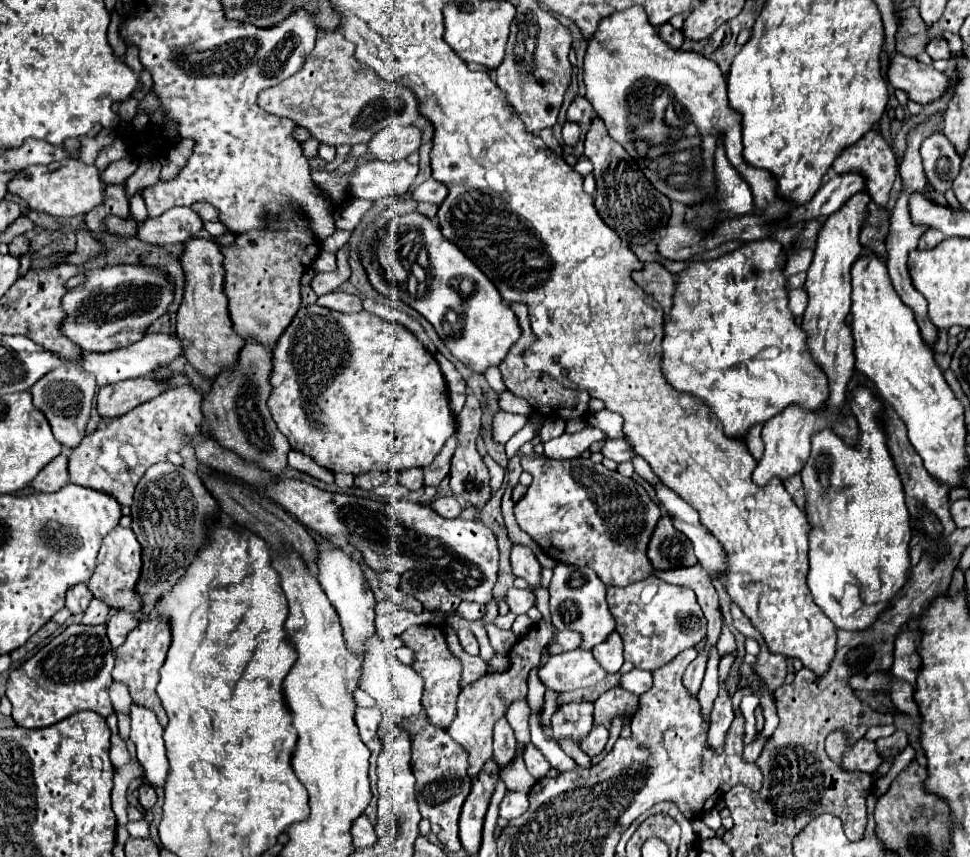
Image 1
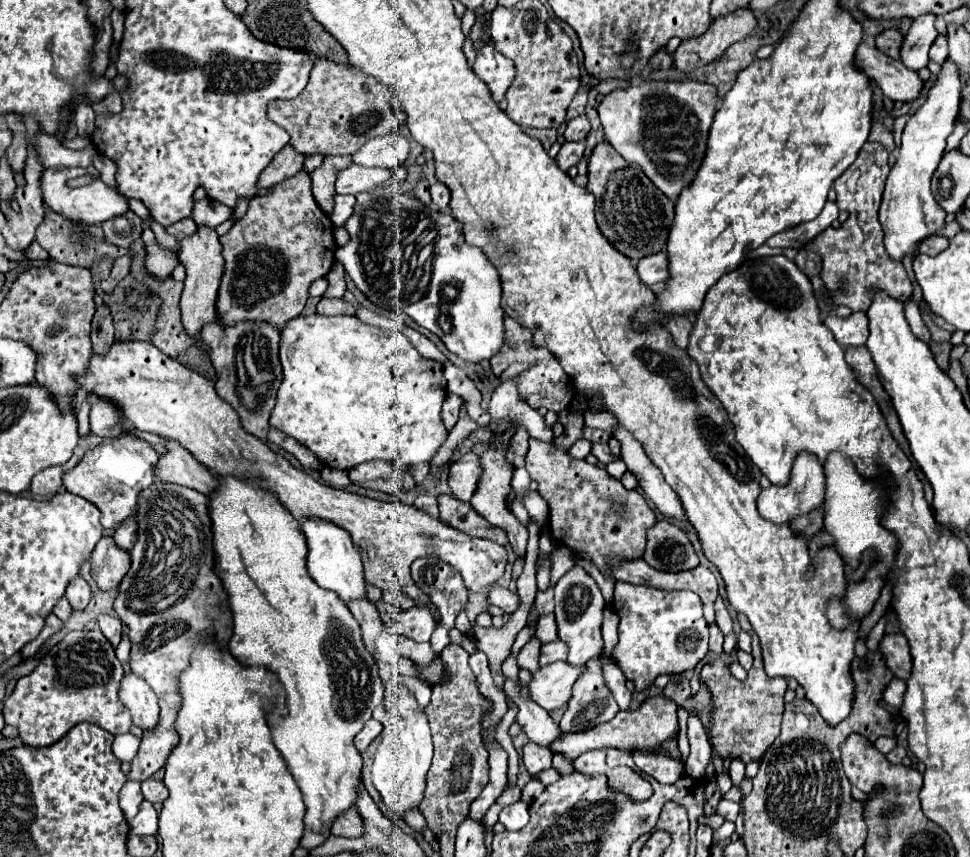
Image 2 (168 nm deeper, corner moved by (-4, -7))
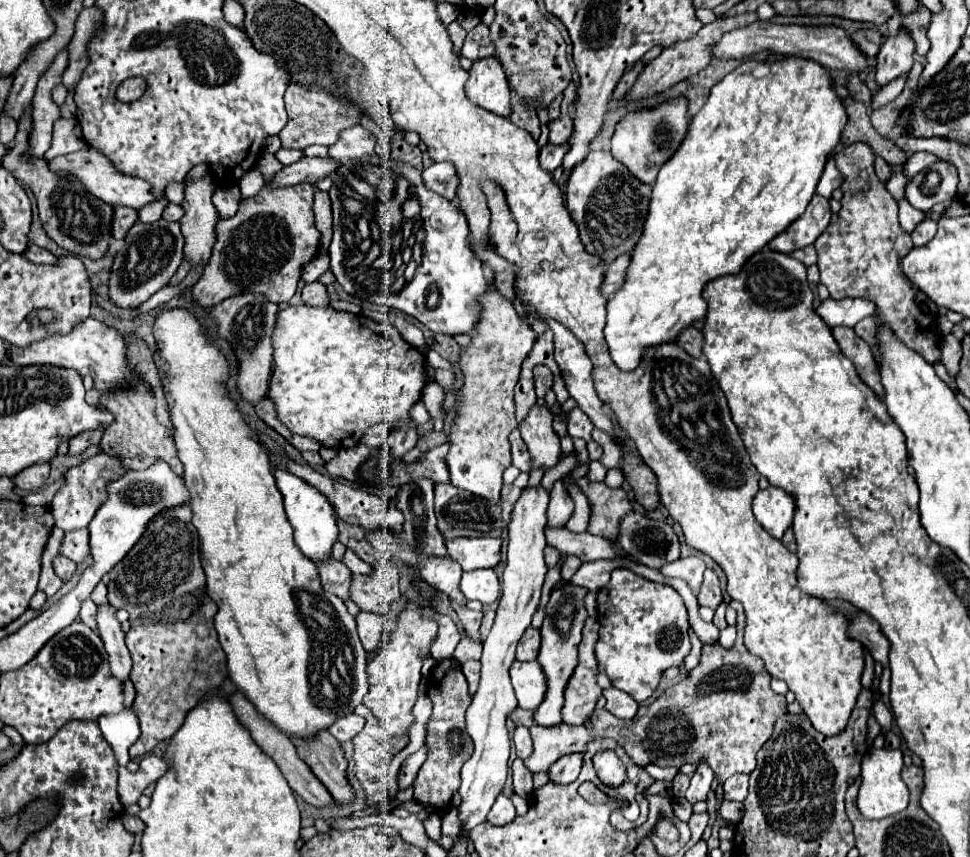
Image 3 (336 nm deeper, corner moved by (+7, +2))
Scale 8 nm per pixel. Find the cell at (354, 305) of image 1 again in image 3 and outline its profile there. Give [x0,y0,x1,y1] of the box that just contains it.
[303,281,329,307]

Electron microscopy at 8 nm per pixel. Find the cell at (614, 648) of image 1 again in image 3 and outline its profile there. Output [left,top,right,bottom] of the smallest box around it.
[603,691,637,719]

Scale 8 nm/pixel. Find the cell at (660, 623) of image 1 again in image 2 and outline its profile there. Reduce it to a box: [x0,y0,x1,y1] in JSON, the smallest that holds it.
[612,582,708,692]

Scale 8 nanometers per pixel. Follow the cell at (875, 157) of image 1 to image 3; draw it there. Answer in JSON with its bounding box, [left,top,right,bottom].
[815,143,941,363]

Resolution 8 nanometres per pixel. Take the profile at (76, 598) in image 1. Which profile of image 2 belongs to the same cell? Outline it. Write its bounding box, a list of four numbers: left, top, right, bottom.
[66,576,90,610]

